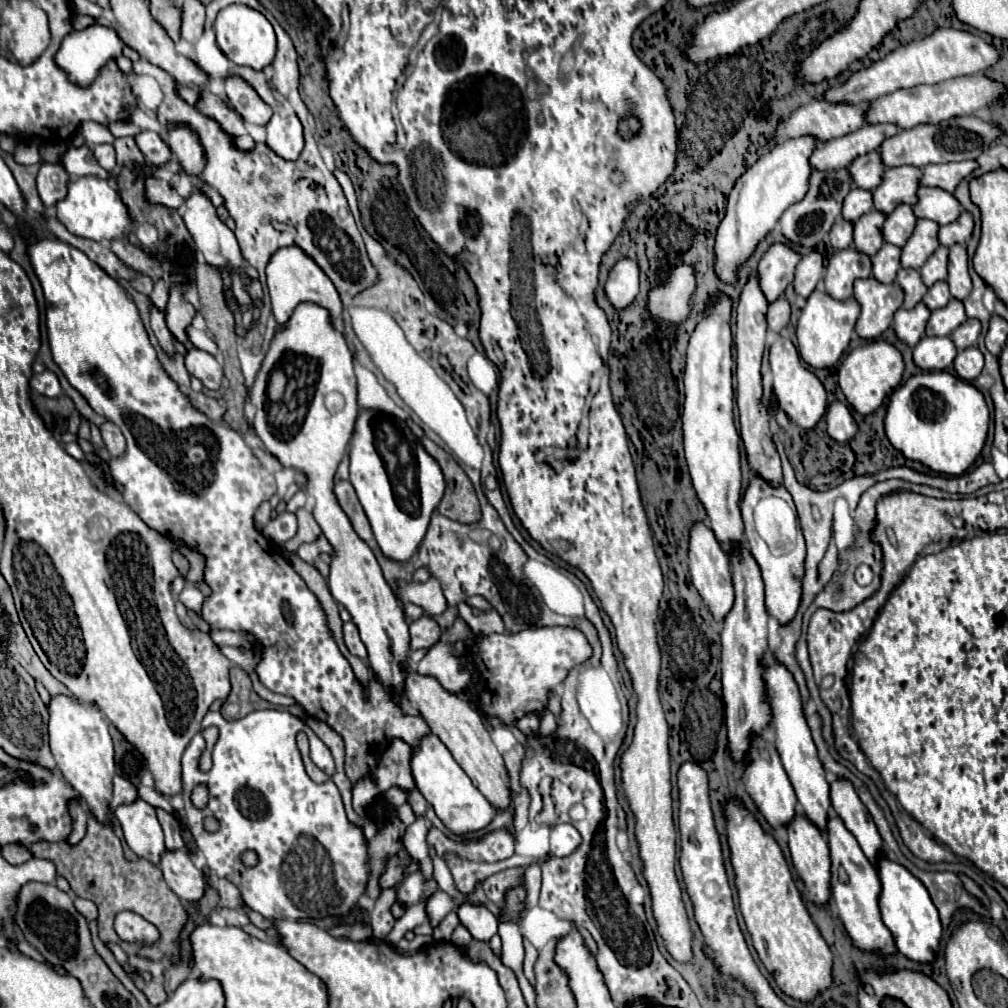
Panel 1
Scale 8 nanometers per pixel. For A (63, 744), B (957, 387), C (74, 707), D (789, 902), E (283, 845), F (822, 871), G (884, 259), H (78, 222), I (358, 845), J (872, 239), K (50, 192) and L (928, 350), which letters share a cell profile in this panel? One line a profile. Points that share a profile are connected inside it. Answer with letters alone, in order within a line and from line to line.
A C
B
D
E I
F
G
H
J
K
L

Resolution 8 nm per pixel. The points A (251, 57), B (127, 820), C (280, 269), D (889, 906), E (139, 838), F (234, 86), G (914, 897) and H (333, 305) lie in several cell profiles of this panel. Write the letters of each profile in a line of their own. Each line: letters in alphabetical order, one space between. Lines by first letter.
A
B E
C H
D G
F

